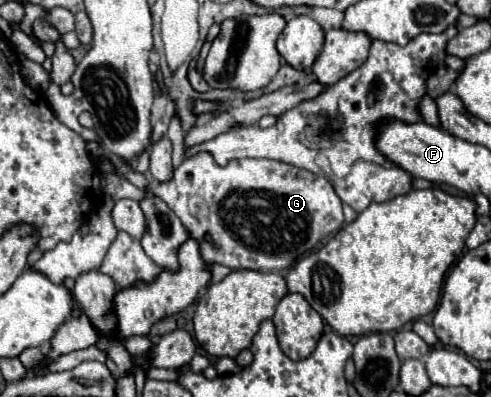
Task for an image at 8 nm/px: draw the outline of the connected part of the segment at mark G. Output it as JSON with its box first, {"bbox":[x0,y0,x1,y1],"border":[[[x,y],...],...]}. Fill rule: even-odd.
{"bbox":[153,151,343,271],"border":[[[201,151],[187,157],[173,171],[169,181],[157,183],[153,195],[163,199],[181,219],[187,233],[199,241],[199,253],[205,263],[219,263],[231,269],[283,271],[303,257],[303,253],[313,251],[323,237],[337,233],[343,225],[341,199],[325,177],[273,159],[231,159],[221,167],[207,151]],[[205,235],[209,235],[211,241],[205,241]]]}

